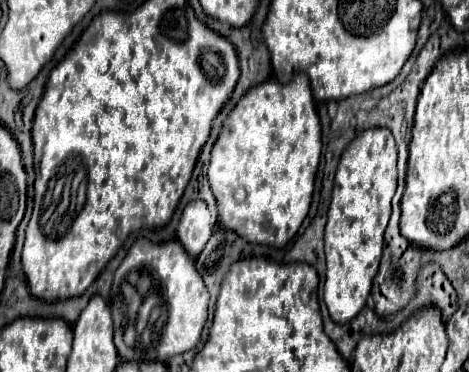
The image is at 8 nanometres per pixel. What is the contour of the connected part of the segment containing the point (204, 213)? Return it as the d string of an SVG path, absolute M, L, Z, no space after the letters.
M202 200L190 202L184 208L180 224L178 224L180 244L190 256L196 258L204 250L210 236L212 236L212 224L210 224L208 206Z

